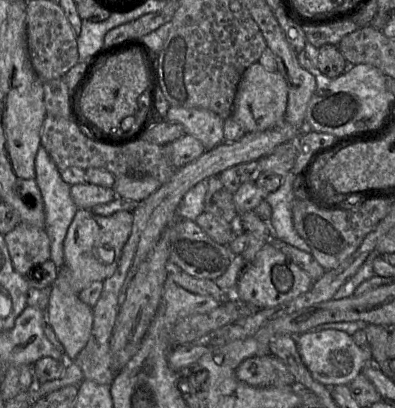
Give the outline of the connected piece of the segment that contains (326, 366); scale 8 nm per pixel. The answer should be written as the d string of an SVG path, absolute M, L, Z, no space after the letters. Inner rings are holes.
M307 331L296 336L295 341L299 355L312 378L327 387L348 385L369 364L366 349L356 345L351 335L344 331Z

